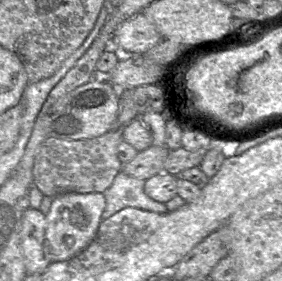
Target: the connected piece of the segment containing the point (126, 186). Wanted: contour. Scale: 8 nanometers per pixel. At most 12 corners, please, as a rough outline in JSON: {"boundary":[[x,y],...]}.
{"boundary":[[121,170],[103,193],[102,221],[127,207],[161,214],[145,180]]}

